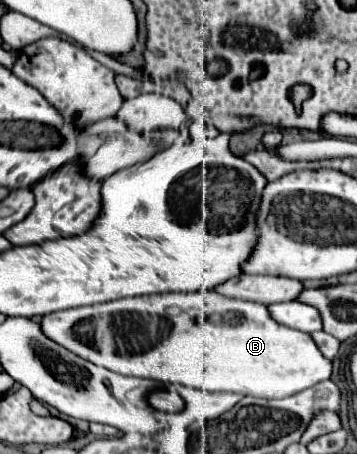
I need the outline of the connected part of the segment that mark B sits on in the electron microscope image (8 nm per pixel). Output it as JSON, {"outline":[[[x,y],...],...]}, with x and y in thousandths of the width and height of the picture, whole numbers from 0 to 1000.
{"outline":[[[597,639],[529,648],[417,648],[193,678],[120,696],[115,731],[221,789],[328,824],[541,850],[569,863],[658,863],[714,877],[804,877],[854,855],[871,855],[888,841],[922,837],[927,828],[927,793],[894,775],[866,736],[776,714],[759,705],[759,696],[748,696],[748,678],[737,670],[636,656]]]}

